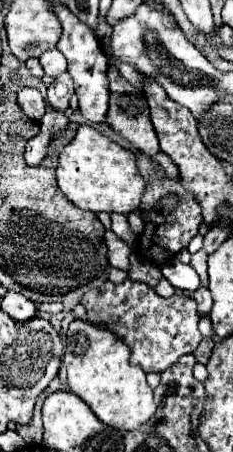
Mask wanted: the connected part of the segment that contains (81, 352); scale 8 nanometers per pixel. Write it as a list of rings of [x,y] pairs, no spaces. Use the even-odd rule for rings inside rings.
[[[76,319],[66,331],[62,359],[68,367],[70,391],[90,405],[102,423],[120,431],[134,431],[154,415],[156,405],[152,387],[146,383],[146,373],[140,365],[132,365],[130,347],[112,331]]]

